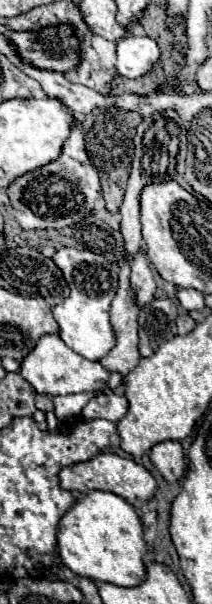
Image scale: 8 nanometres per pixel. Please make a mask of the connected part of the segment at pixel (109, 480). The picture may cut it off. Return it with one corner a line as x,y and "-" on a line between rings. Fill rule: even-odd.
103,452
103,454
97,454
93,460
63,468
59,474
59,480
61,480
61,486
71,492
81,492
81,494
91,492
91,490
113,492
113,494
125,498
135,508
143,508
157,492
157,482
145,466
141,466
129,458
111,454
111,452

